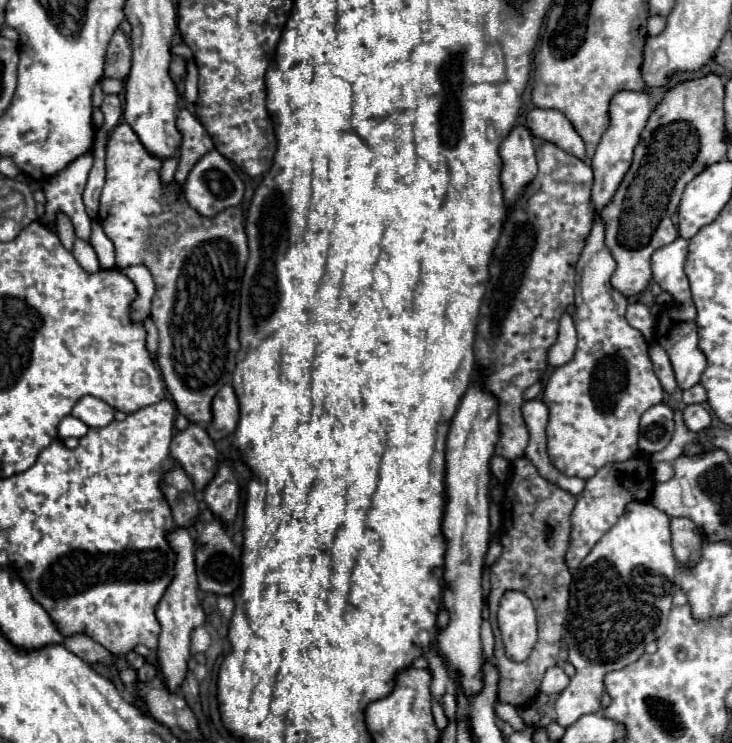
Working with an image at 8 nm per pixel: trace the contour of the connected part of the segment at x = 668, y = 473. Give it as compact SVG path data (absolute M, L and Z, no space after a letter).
M656 462L654 476L656 476L656 482L668 482L674 476L672 464L668 464L668 462Z

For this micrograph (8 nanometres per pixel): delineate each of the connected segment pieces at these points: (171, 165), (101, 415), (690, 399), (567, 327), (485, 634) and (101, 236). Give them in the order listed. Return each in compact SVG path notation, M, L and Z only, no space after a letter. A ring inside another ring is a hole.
M168 158L162 162L162 170L160 170L160 180L162 186L168 186L174 180L174 172L176 172L176 158Z
M84 396L72 408L72 416L90 428L102 428L114 420L114 408L94 396Z
M700 384L692 386L690 390L684 390L684 402L686 404L702 404L702 402L706 402L706 390Z
M566 312L560 318L560 330L558 330L558 340L554 342L554 346L548 350L548 364L552 368L564 366L568 360L572 360L574 350L576 350L576 328L572 322L572 316Z
M488 620L482 622L482 648L484 648L484 652L488 652L488 656L492 656L492 652L494 652L494 636L492 636L492 628L490 628Z
M98 220L92 222L92 236L90 236L90 244L96 250L100 268L112 268L114 266L114 244L110 242L110 238L104 234L102 226Z

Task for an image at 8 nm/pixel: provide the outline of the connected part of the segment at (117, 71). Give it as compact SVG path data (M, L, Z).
M118 28L108 44L104 74L110 78L124 80L130 72L130 60L132 60L132 50L130 50L128 36Z

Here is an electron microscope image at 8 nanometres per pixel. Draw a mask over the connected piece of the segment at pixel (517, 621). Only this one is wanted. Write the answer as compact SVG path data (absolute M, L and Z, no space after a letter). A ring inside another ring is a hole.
M506 592L500 600L498 624L510 660L526 660L536 644L536 614L522 592Z

